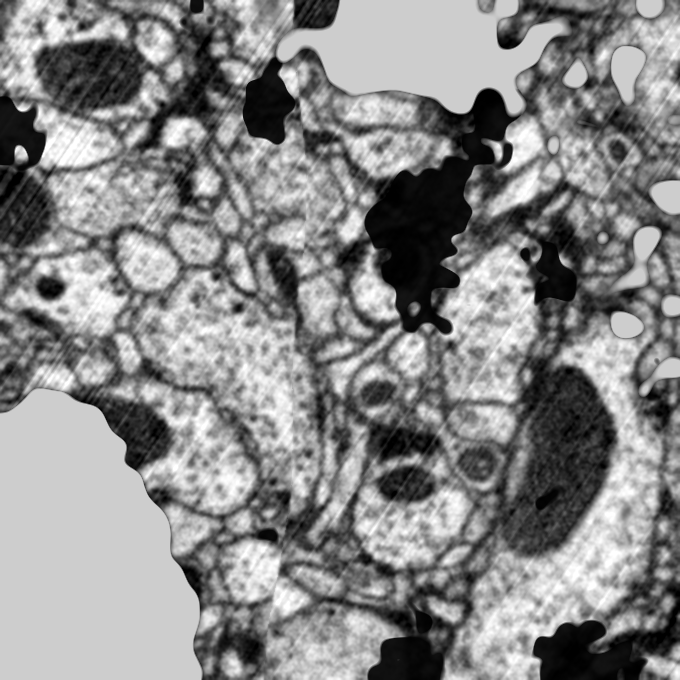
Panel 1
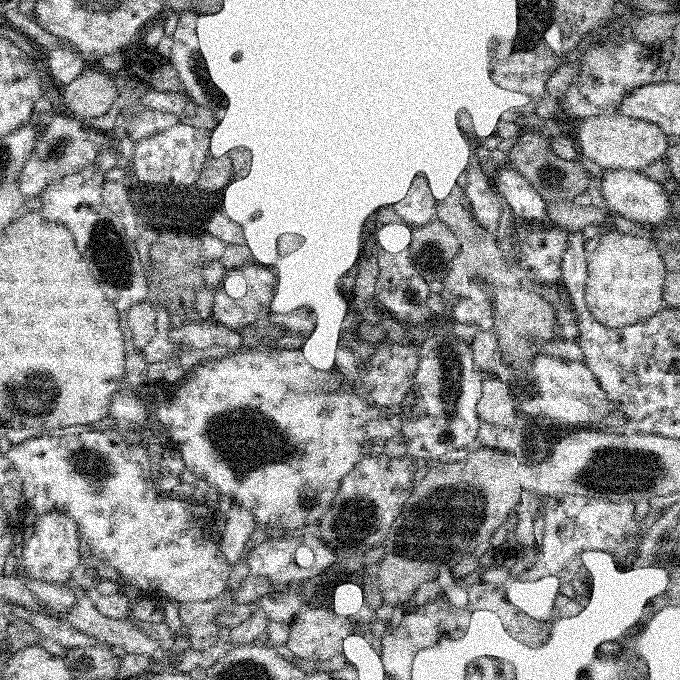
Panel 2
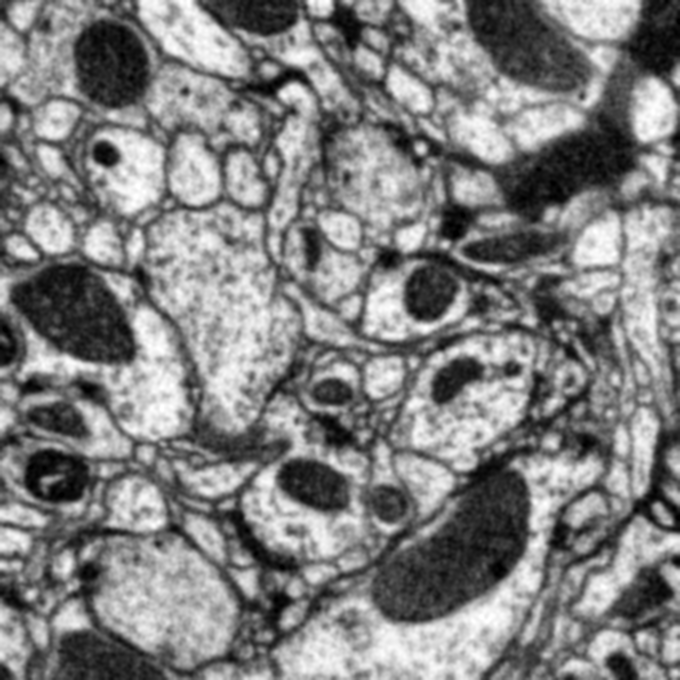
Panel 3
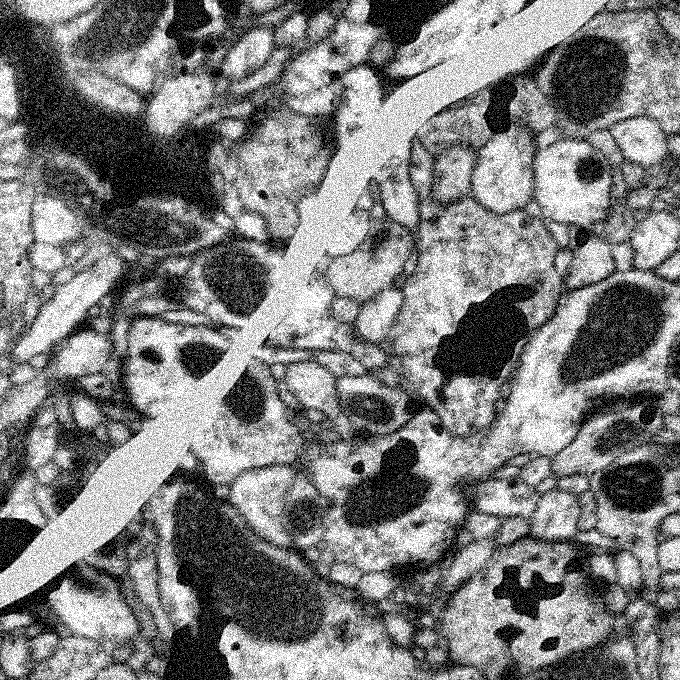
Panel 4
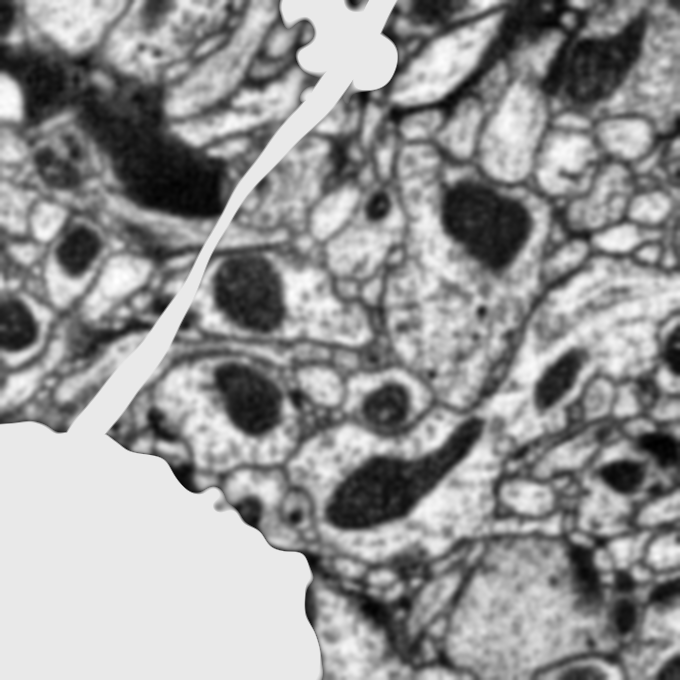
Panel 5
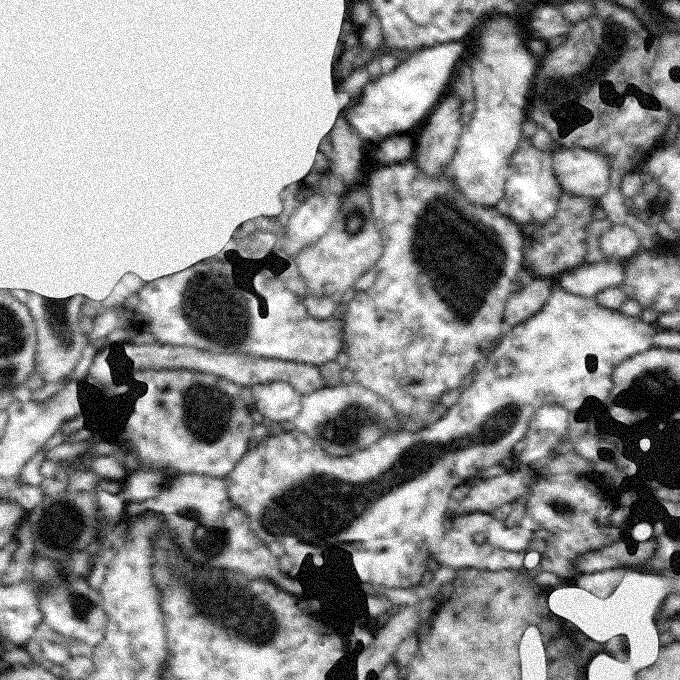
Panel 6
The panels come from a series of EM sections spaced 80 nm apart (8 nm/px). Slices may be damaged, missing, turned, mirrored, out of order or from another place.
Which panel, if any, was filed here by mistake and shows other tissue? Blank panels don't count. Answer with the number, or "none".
2

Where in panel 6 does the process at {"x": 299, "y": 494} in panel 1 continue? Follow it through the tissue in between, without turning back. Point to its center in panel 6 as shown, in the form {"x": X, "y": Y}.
{"x": 444, "y": 278}

